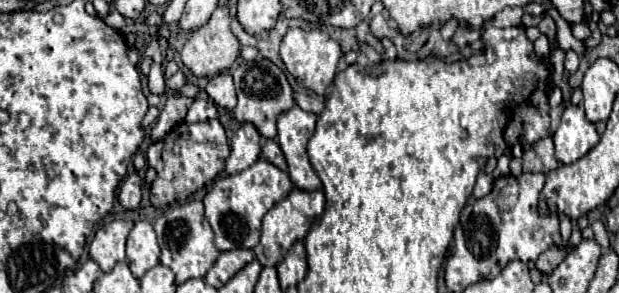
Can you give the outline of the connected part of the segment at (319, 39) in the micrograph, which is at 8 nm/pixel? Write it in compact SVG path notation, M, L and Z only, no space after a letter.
M289 28L281 42L281 60L285 62L289 74L305 88L323 96L327 86L333 82L337 74L337 62L343 56L341 46L323 30L301 30Z

